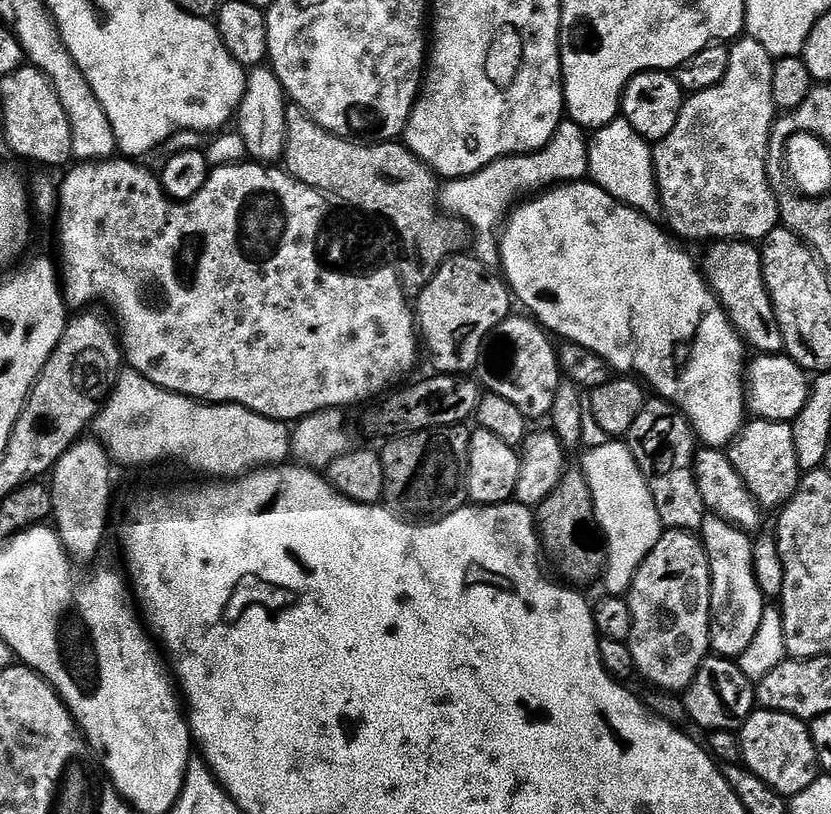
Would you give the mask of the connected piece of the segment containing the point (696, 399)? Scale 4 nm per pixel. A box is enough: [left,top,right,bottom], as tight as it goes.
[499,182,746,450]

